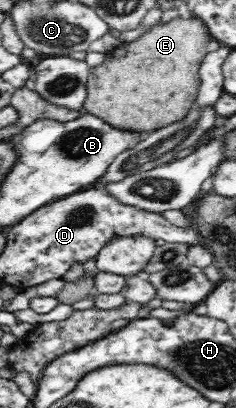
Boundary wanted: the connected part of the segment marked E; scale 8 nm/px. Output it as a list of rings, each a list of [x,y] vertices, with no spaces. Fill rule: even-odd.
[[[178,16],[166,24],[158,22],[137,40],[121,43],[116,50],[105,53],[104,62],[100,66],[91,67],[83,112],[101,118],[114,128],[132,132],[150,132],[168,126],[174,120],[176,122],[182,120],[194,106],[196,92],[200,86],[198,66],[208,53],[206,46],[212,39],[208,27],[198,17],[182,19]],[[132,76],[134,78],[166,76],[166,80],[142,82],[132,86],[130,82]]]

